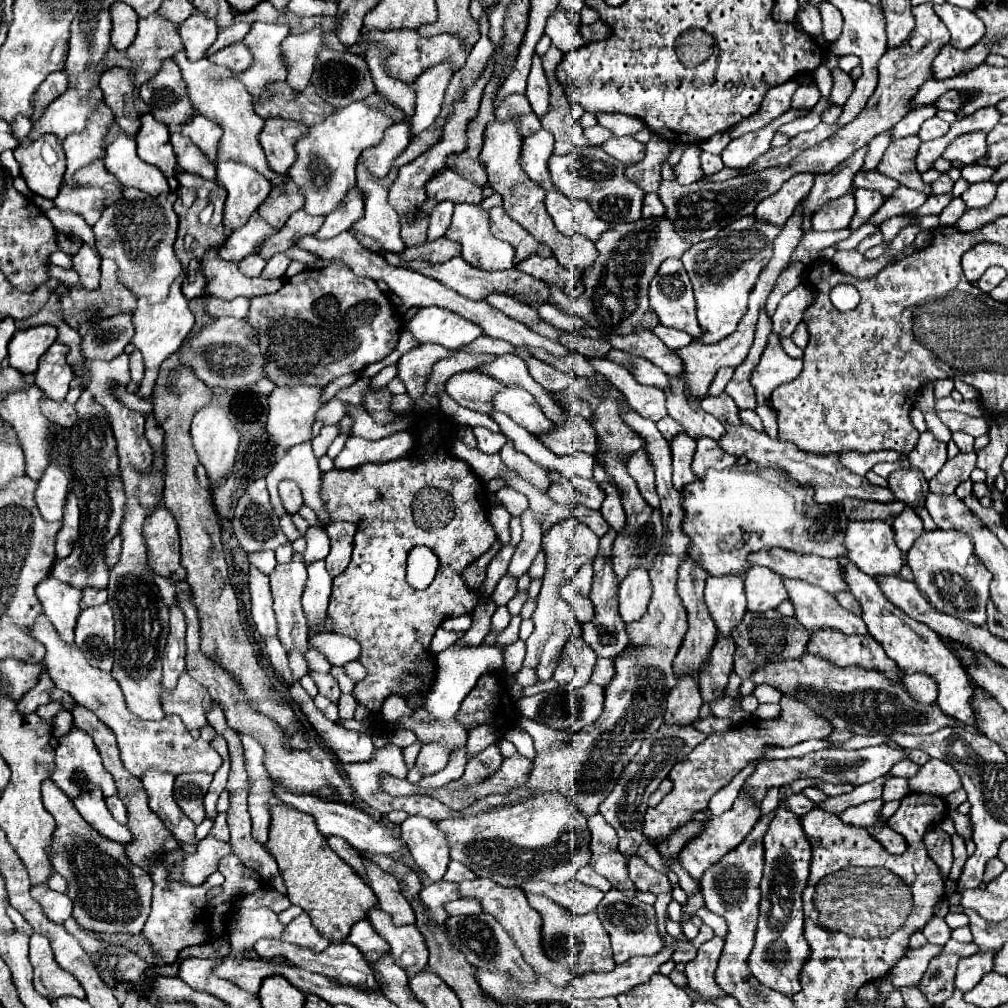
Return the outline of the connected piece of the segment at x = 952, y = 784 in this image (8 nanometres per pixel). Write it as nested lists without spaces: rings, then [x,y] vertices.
[[[930,759],[912,779],[908,779],[908,787],[912,793],[932,793],[938,797],[946,797],[952,791],[960,789],[962,784],[950,763]]]

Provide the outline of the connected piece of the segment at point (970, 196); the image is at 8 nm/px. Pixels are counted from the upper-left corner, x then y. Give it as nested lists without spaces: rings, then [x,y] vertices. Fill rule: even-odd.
[[[986,181],[986,183],[974,183],[970,185],[970,189],[962,195],[962,201],[966,203],[968,209],[982,209],[986,205],[990,205],[996,197],[996,189],[1000,183],[994,181]]]

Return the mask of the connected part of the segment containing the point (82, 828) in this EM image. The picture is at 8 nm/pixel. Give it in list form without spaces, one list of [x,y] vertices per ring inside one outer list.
[[[54,781],[42,783],[44,807],[56,819],[56,831],[50,847],[52,867],[68,883],[68,897],[74,903],[72,917],[80,927],[94,933],[130,933],[138,935],[150,915],[152,901],[152,879],[150,875],[132,865],[124,853],[124,847],[116,841],[106,839],[94,831],[80,815],[74,811],[70,797]]]

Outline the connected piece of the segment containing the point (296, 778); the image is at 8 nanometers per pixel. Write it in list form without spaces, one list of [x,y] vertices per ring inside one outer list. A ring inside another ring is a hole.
[[[182,593],[178,595],[178,607],[182,609],[184,617],[186,617],[186,645],[188,645],[188,655],[186,655],[186,671],[190,677],[194,677],[198,683],[202,683],[206,689],[208,689],[208,695],[212,697],[212,701],[224,711],[226,715],[226,721],[228,725],[238,731],[238,733],[246,733],[246,735],[252,735],[254,739],[258,739],[258,743],[262,745],[264,749],[264,767],[266,771],[270,773],[272,779],[280,781],[286,789],[290,791],[306,791],[306,793],[314,793],[318,791],[320,797],[330,797],[334,795],[332,791],[338,793],[340,801],[342,803],[358,803],[352,789],[348,787],[348,783],[342,779],[342,775],[338,773],[334,761],[330,759],[330,753],[322,751],[314,737],[308,735],[308,749],[306,751],[290,751],[284,747],[284,741],[286,741],[286,731],[282,731],[272,719],[268,719],[266,715],[260,715],[256,711],[250,711],[250,705],[242,699],[242,691],[238,687],[238,683],[234,681],[234,677],[230,673],[226,673],[218,663],[214,663],[212,659],[204,657],[202,651],[200,651],[200,621],[198,621],[198,613],[196,613],[196,607],[190,599],[190,595]]]

